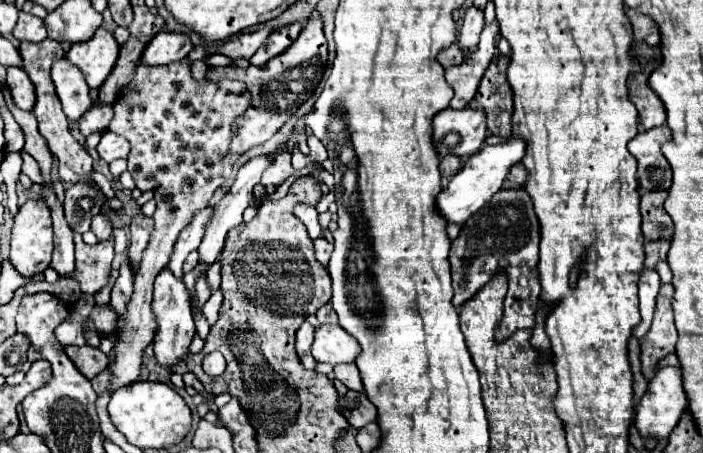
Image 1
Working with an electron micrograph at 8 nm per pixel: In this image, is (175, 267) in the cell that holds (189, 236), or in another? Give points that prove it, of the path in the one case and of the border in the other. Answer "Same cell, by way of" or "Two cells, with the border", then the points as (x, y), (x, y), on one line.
Same cell, by way of (181, 252)

